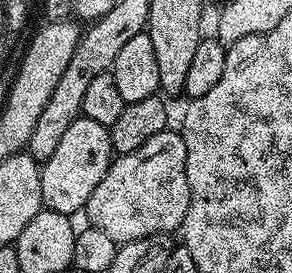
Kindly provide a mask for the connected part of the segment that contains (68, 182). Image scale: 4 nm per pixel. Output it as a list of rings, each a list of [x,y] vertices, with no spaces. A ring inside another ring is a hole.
[[[84,116],[66,127],[54,155],[50,155],[50,159],[43,161],[40,167],[43,208],[76,215],[79,209],[81,212],[87,206],[90,195],[94,195],[94,187],[102,183],[102,178],[114,160],[108,131],[109,126],[94,123],[94,119]]]

